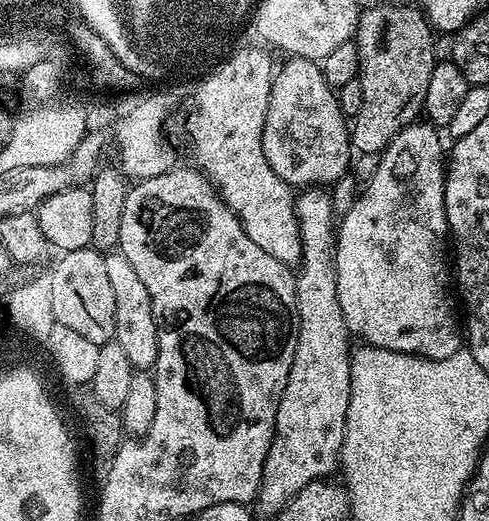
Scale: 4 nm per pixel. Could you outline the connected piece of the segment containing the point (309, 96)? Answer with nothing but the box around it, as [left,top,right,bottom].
[263,56,353,190]

